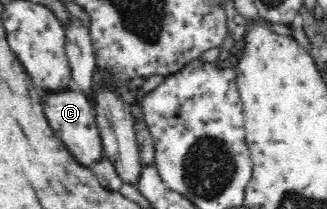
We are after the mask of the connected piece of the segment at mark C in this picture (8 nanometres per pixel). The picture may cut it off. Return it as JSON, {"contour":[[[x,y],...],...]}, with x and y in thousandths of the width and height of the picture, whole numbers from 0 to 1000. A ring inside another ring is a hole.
{"contour":[[[214,426],[190,435],[125,440],[128,517],[153,608],[214,718],[232,770],[263,799],[278,799],[312,761],[315,703],[306,675],[306,632],[297,603],[297,541],[284,522],[284,493],[257,445],[226,440]]]}

